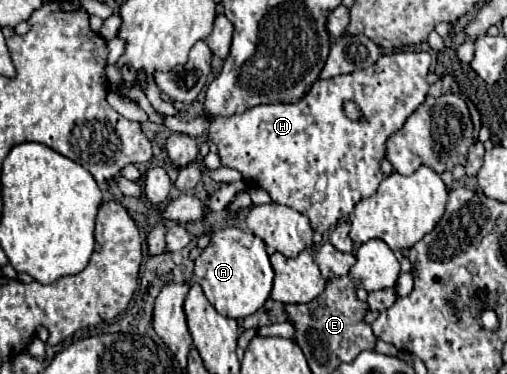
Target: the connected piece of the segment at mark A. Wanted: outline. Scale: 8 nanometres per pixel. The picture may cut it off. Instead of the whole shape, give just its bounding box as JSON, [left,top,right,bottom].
[192,227,274,319]

